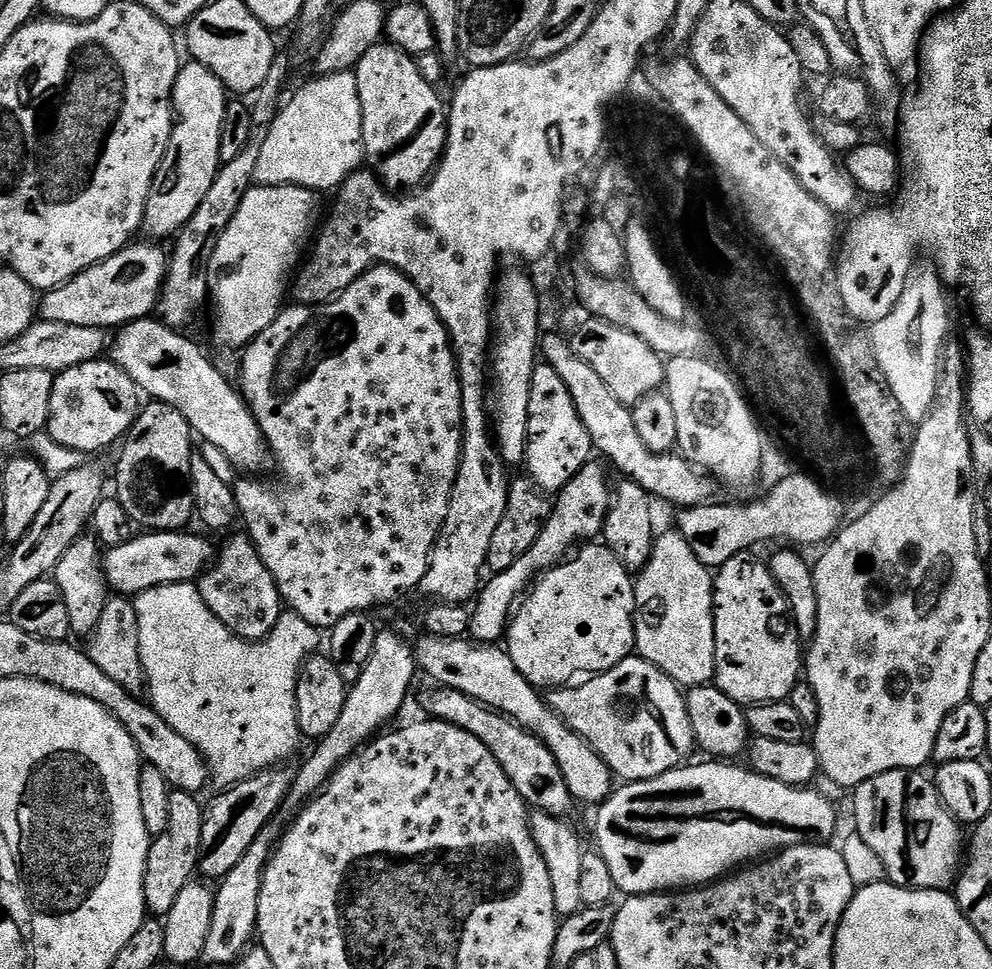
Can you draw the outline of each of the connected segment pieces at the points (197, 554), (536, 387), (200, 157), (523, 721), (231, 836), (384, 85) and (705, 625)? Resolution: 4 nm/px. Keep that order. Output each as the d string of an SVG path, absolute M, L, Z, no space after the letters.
M181 530L178 532L154 532L145 531L132 537L130 542L126 542L117 548L109 548L103 553L102 563L104 565L104 579L108 582L108 587L113 593L135 598L141 592L166 586L167 584L191 584L199 581L200 575L214 559L214 544L208 540L203 540L200 536L195 536L192 530Z
M537 363L530 386L528 451L524 453L528 479L545 494L559 494L593 456L592 439L582 426L582 418L578 418L578 410L574 410L574 398L570 398L562 378L550 365Z
M195 62L181 63L172 95L176 121L170 134L170 146L166 146L164 160L156 171L144 211L142 228L153 236L149 236L153 241L164 242L160 240L175 237L186 227L198 206L202 206L210 186L214 185L221 170L220 139L229 99L230 93L224 83L206 70L206 66Z
M427 634L421 636L421 640L415 641L414 644L419 671L423 675L425 672L432 679L432 682L435 682L437 685L458 690L462 694L474 698L478 703L491 708L492 711L500 712L503 716L508 716L515 720L527 732L534 733L552 751L554 758L558 758L558 766L562 770L562 778L566 778L566 786L570 790L573 801L580 803L581 800L584 804L599 806L612 795L614 791L612 769L606 766L603 758L577 732L570 730L566 726L564 719L547 704L545 697L533 685L529 684L528 679L517 670L514 662L508 657L508 653L503 647L496 644L473 642L468 638L457 638L454 636L430 636Z
M290 766L263 768L261 772L219 793L217 800L207 805L202 826L202 855L199 875L208 882L223 880L234 866L238 866L238 858L250 850L250 842L258 838L263 828L273 823L276 811L284 808L284 800L288 796L290 786L296 777L296 768Z
M387 42L366 50L356 63L354 75L358 102L362 102L362 142L367 167L393 193L419 189L432 179L448 144L445 101L440 101L437 89L419 74L415 59Z
M676 530L657 535L651 560L635 581L637 655L662 669L682 688L709 684L715 679L714 584L711 569L697 559L689 542Z

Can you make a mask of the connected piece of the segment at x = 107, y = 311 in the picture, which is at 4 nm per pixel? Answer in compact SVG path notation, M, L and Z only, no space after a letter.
M133 242L122 251L115 252L110 258L90 266L82 274L70 278L70 282L43 293L38 304L39 315L50 322L66 322L66 326L90 326L105 330L116 330L135 320L151 317L157 311L160 302L160 291L164 285L164 276L168 272L169 253L163 252L160 249L163 247L155 243L147 243Z

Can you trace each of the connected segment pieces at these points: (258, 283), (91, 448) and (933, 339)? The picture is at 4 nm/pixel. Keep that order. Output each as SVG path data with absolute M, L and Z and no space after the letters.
M293 184L253 186L242 198L234 218L218 238L210 262L208 294L212 332L218 343L243 349L280 315L290 281L321 223L320 200L312 189Z
M108 358L82 362L82 366L74 366L56 376L46 435L81 454L100 452L115 440L120 442L127 437L141 407L140 389L130 374L123 372L115 362Z
M909 272L906 286L900 289L900 297L898 302L892 305L890 314L875 321L870 328L872 349L878 358L878 366L886 378L888 389L894 394L904 417L913 422L925 420L932 410L932 405L936 403L936 386L940 383L942 371L942 353L949 343L948 327L951 326L952 320L948 317L945 285L936 288L936 282L940 278L942 278L940 272L934 276L932 272Z

